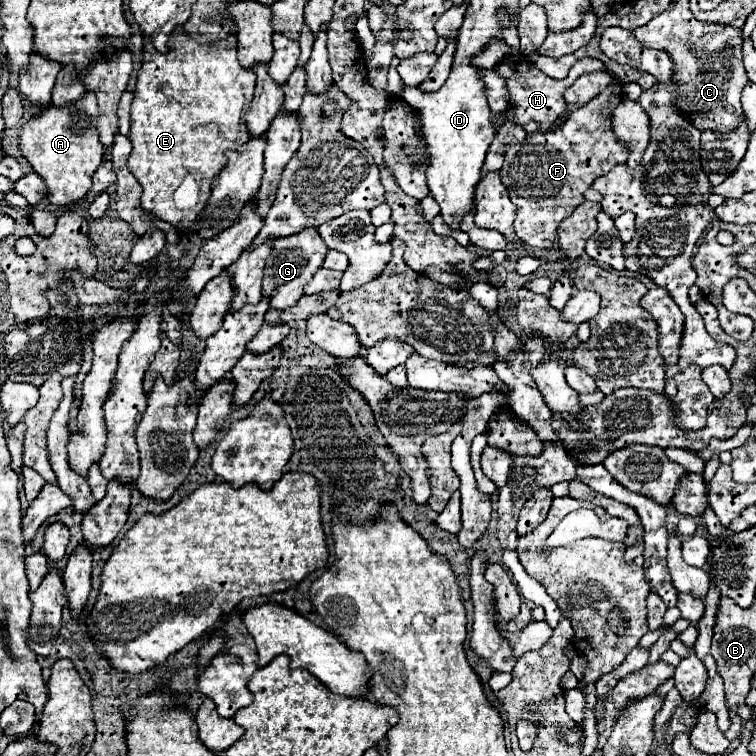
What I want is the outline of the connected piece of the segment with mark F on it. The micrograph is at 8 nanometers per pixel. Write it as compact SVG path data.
M613 80L589 104L571 112L563 126L545 134L527 134L521 144L513 144L505 152L505 162L499 174L517 206L513 226L523 242L537 248L551 248L561 220L583 202L583 194L593 180L627 162L627 144L617 140L611 124L611 112L621 102L621 82Z

